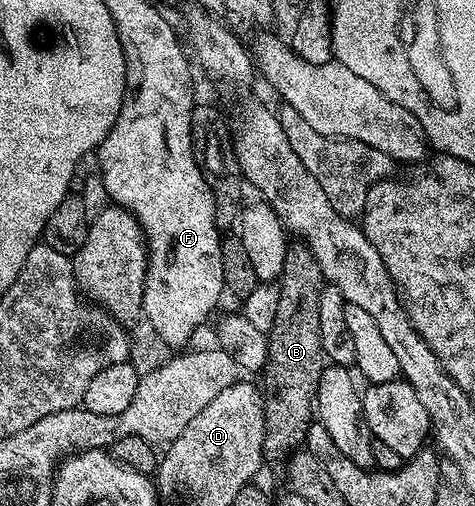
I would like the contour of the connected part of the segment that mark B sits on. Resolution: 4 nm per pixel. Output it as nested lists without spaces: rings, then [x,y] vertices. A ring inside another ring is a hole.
[[[292,241],[285,252],[283,272],[277,279],[277,314],[267,334],[267,363],[261,371],[263,449],[270,457],[272,454],[282,459],[290,455],[306,439],[307,428],[313,421],[313,399],[325,367],[317,328],[317,300],[321,300],[324,285],[313,252],[305,243]]]

